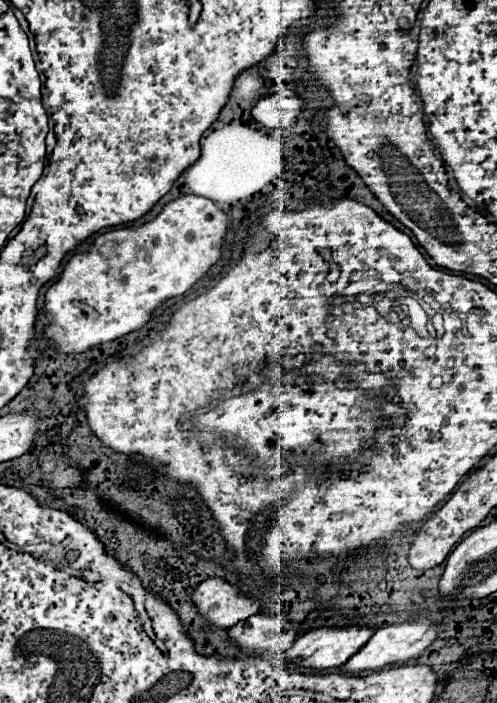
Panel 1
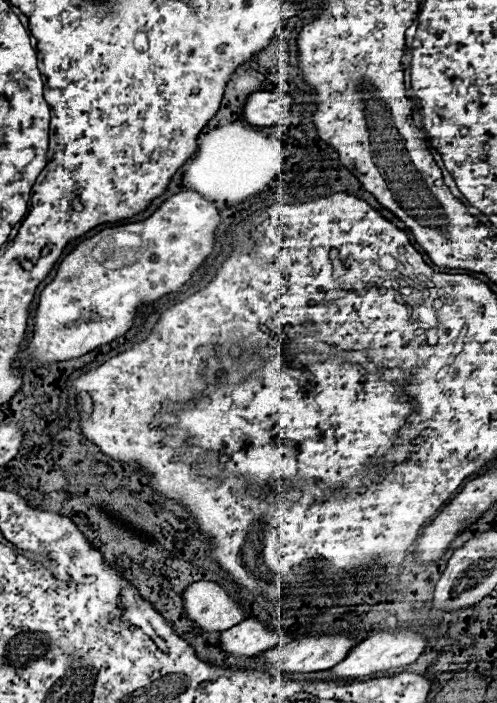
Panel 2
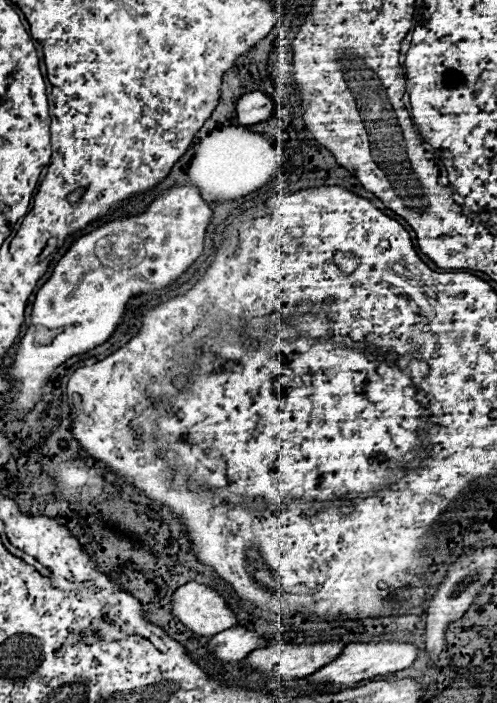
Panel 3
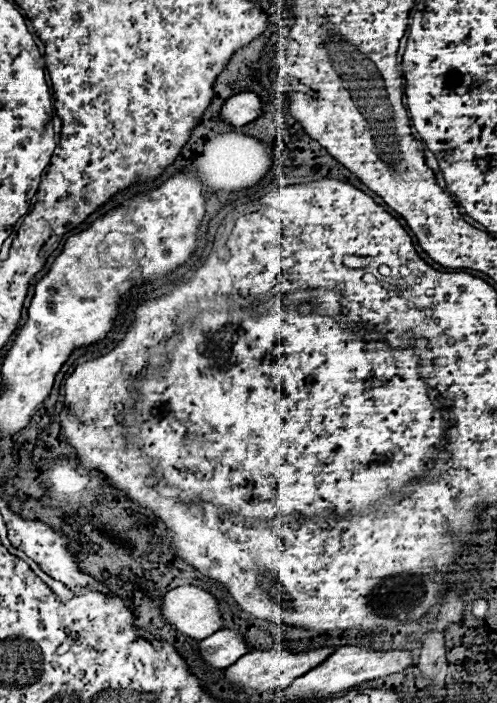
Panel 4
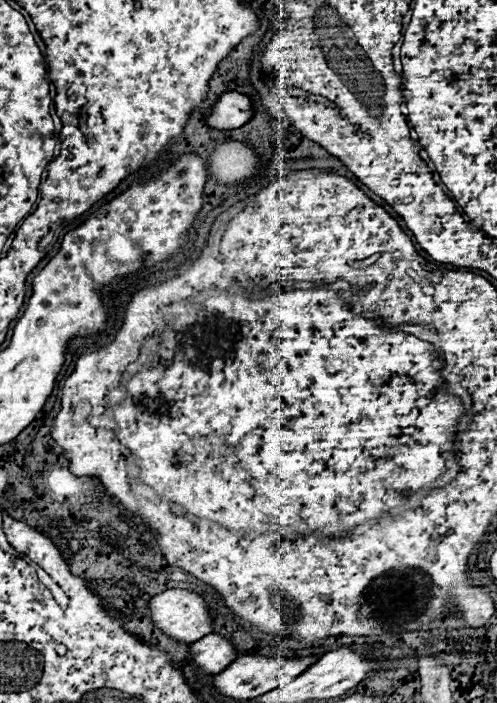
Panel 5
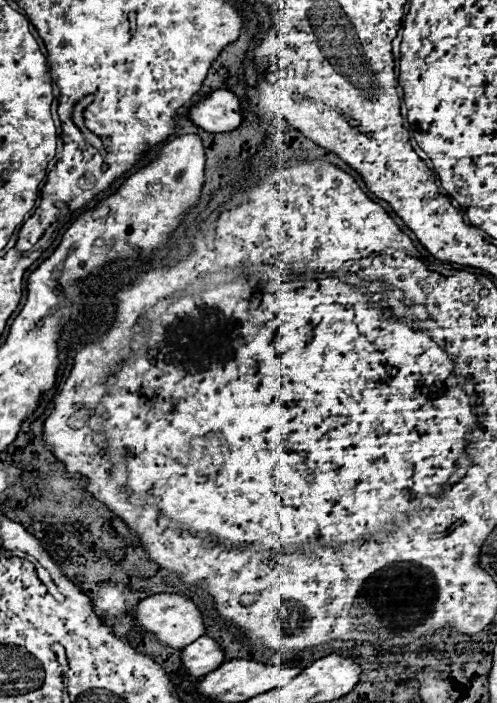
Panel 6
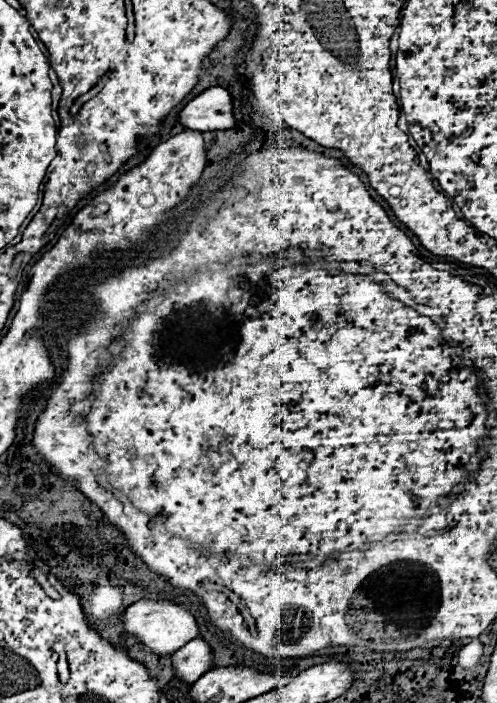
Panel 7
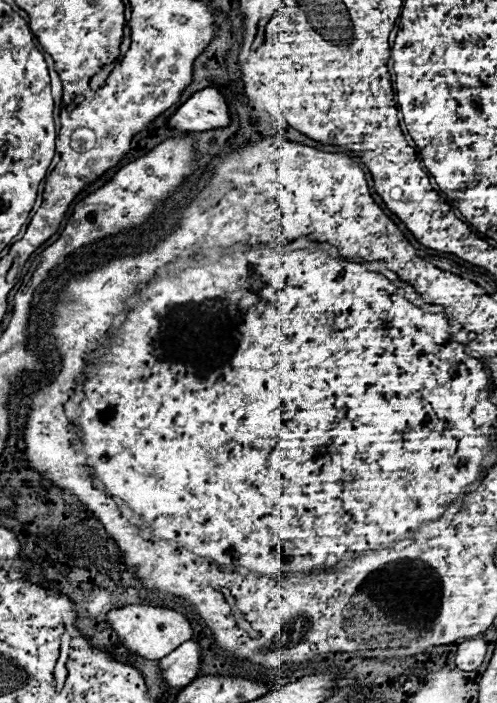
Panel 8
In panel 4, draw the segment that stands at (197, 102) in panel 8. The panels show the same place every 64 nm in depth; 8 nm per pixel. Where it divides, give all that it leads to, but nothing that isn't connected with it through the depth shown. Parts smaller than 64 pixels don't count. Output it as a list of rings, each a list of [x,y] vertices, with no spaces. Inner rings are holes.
[[[240,92],[224,100],[220,120],[230,126],[244,126],[262,114],[260,98],[252,92]]]

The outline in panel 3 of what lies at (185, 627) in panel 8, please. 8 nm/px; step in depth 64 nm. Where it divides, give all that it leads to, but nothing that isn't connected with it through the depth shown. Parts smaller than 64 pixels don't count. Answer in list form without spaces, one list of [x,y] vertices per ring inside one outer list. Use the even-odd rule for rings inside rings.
[[[198,582],[176,588],[172,614],[198,636],[214,636],[236,624],[236,616],[226,608],[222,596]]]

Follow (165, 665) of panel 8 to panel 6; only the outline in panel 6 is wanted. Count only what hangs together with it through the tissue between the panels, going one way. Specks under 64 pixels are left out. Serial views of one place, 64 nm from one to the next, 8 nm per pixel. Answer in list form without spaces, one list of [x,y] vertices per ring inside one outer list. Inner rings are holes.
[[[200,636],[198,640],[182,648],[180,658],[182,658],[182,668],[188,672],[190,678],[202,678],[224,662],[224,652],[212,638]]]

